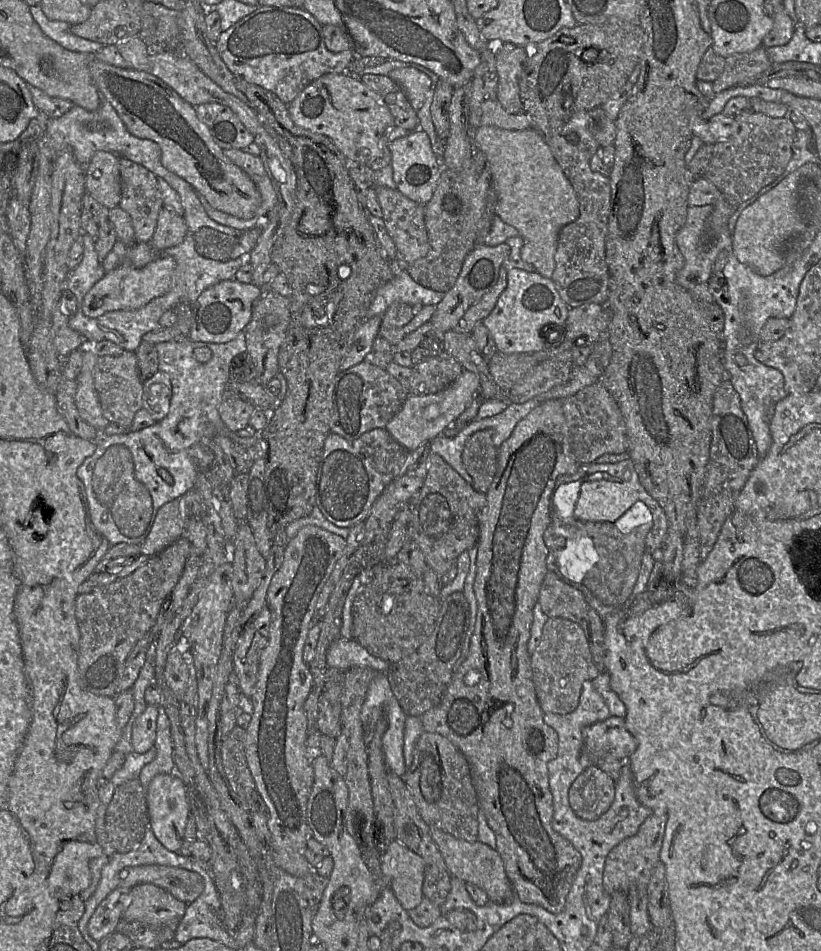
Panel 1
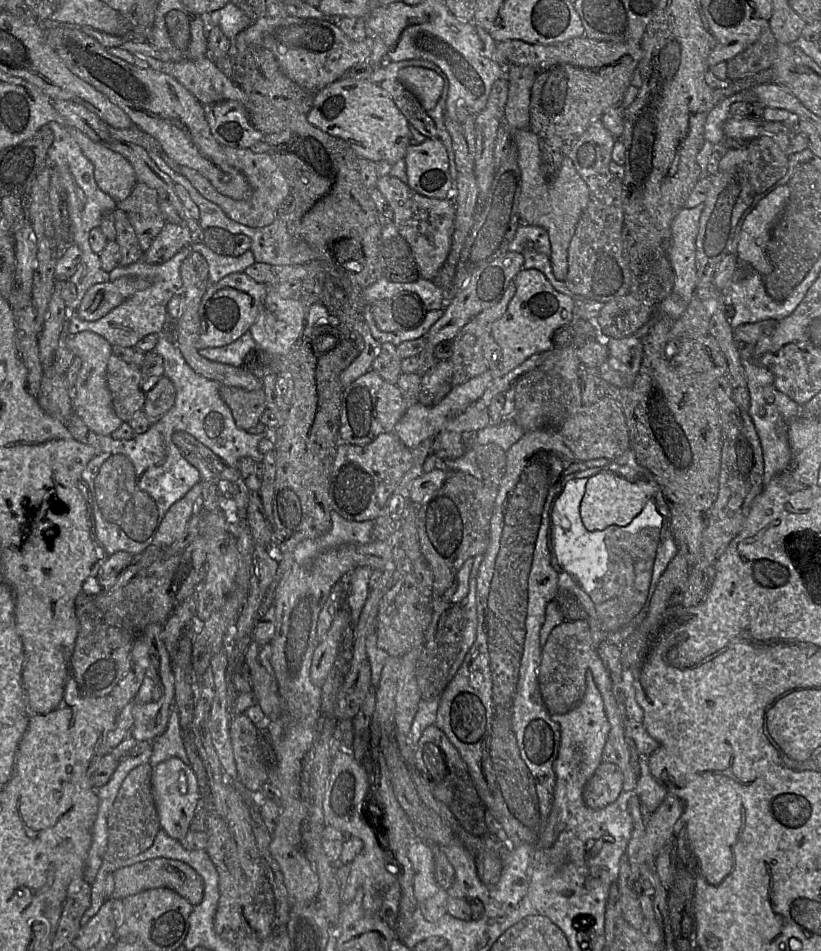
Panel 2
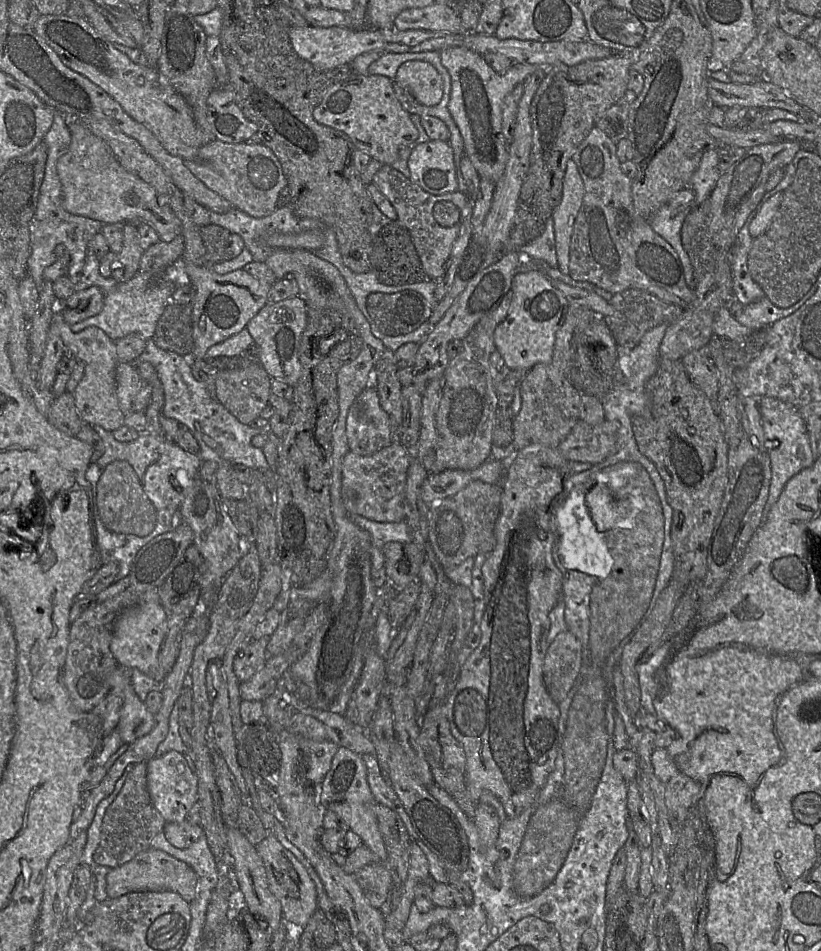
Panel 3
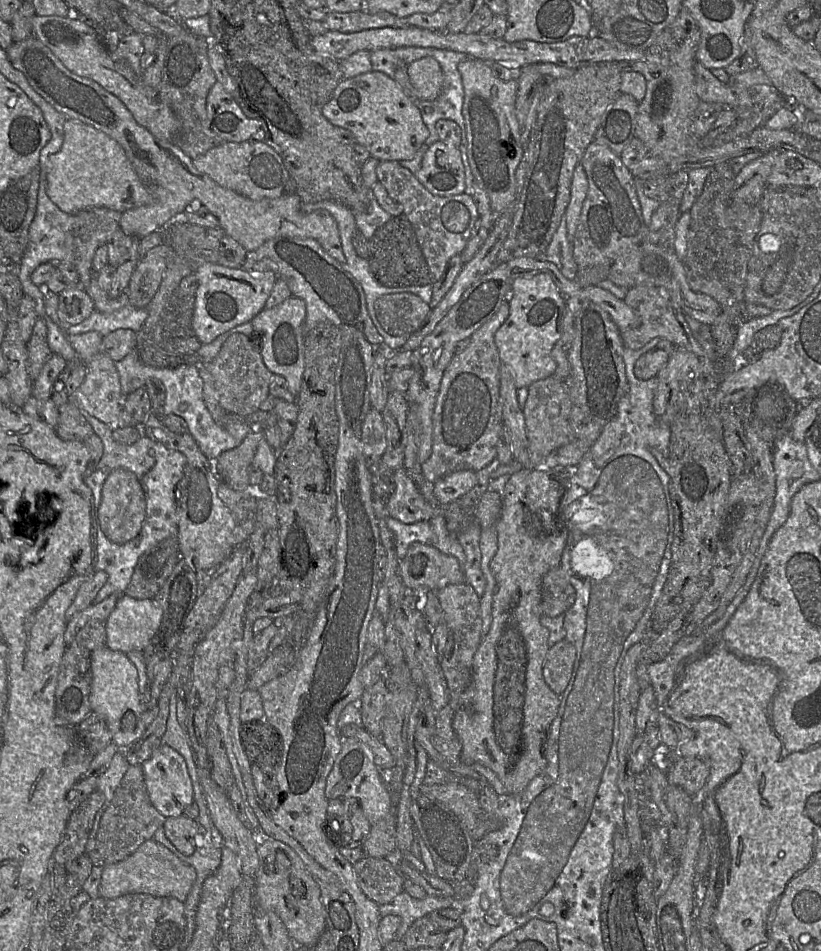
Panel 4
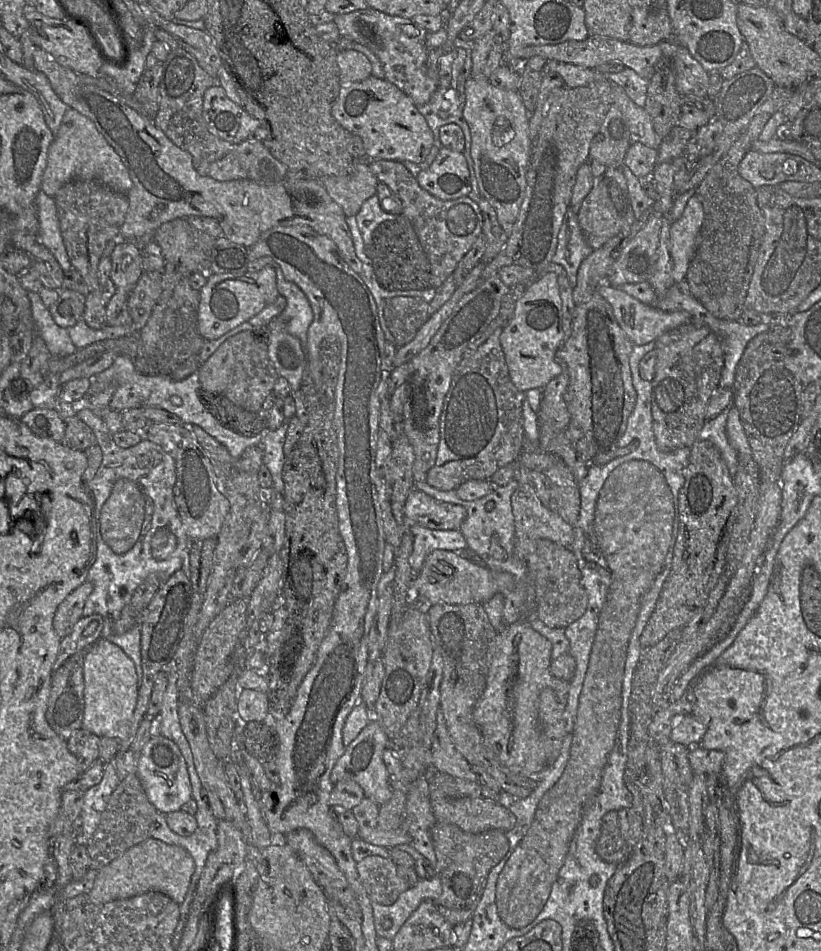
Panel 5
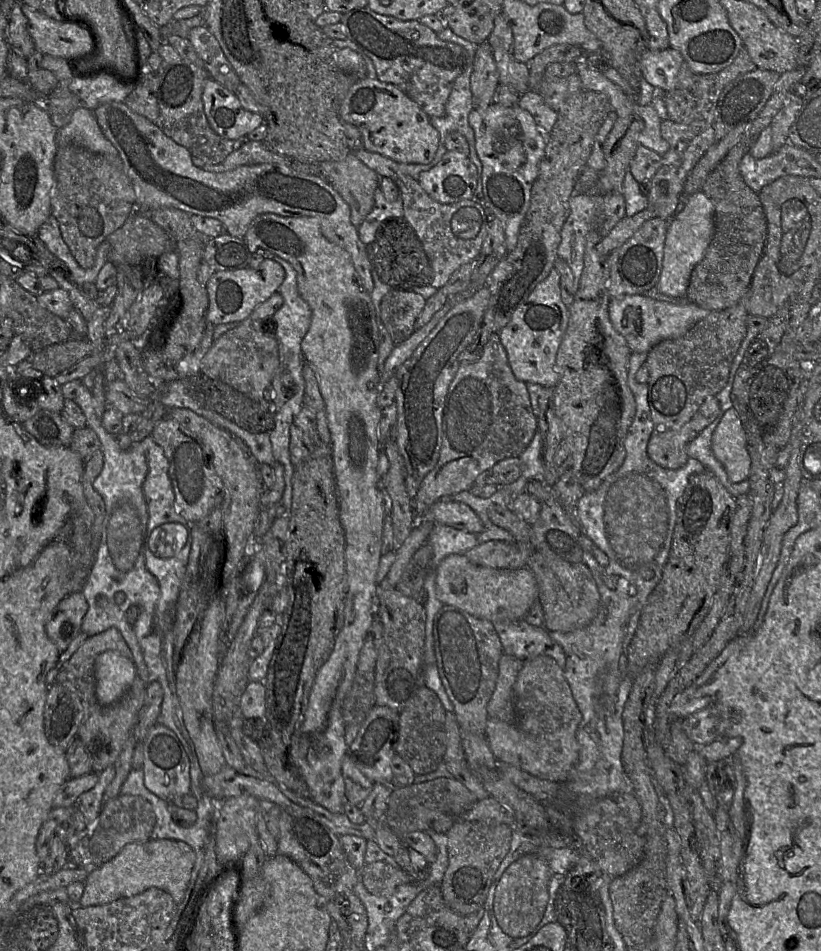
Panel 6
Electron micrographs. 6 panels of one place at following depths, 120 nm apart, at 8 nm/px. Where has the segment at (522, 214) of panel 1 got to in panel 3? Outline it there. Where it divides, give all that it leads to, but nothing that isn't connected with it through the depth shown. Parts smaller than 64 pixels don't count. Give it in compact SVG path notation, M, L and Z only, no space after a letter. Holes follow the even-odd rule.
M575 161L567 162L562 197L551 218L554 221L558 268L569 274L570 245L574 224L582 206L585 186Z

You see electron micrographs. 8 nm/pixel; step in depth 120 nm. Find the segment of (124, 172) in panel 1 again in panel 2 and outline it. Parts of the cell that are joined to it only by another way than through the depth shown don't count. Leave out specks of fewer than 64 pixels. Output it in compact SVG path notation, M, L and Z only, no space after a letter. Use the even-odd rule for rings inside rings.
M136 182L130 195L117 203L117 208L126 213L145 252L166 223L156 191L144 183Z

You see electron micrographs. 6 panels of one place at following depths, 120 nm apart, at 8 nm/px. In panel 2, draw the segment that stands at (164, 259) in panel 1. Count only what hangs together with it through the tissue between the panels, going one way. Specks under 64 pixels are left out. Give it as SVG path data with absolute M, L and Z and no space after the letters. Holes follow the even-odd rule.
M131 276L95 284L85 293L76 313L84 321L96 321L148 286L147 280Z

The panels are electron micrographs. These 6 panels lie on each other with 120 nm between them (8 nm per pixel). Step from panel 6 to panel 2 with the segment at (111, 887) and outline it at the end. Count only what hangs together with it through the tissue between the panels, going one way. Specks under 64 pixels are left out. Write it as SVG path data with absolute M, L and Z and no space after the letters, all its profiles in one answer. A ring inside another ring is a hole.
M161 857L146 860L116 870L113 877L112 897L115 899L124 899L153 888L171 889L186 899L192 906L200 904L203 899L204 884L202 877L191 866L178 860Z

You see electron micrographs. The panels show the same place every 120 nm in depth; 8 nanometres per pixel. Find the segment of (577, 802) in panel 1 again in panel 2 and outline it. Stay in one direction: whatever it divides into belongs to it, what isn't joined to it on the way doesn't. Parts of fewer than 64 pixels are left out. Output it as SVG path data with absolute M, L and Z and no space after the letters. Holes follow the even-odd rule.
M602 762L583 789L583 800L592 809L602 809L617 799L623 789L624 776L611 762Z

